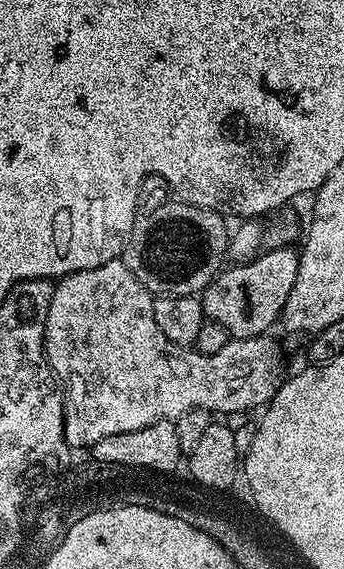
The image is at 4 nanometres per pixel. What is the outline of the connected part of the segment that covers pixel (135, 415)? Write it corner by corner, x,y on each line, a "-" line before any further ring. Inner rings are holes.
117,257
95,269
83,269
56,280
51,305
47,309
47,321
45,322
45,356
59,384
61,398
65,405
65,440
69,442
70,447
92,449
99,441
103,441
103,437
111,437
115,433
131,433
135,429
155,425
164,419
175,421
180,415
191,409
203,409
210,413
218,411
218,416
221,417
236,411
249,413
252,407
261,409
268,405
273,400
273,395
277,392
278,387
281,386
283,382
281,347
275,340
269,339
268,334
247,337
246,339
230,338
229,343
223,345
223,349
219,349
219,353
204,355
195,349
181,347
178,343
173,343
167,337
163,337
163,329
159,329
159,325
155,325
153,301
154,296
150,295
149,290
138,281
135,273
131,273
131,269
127,269
125,262

